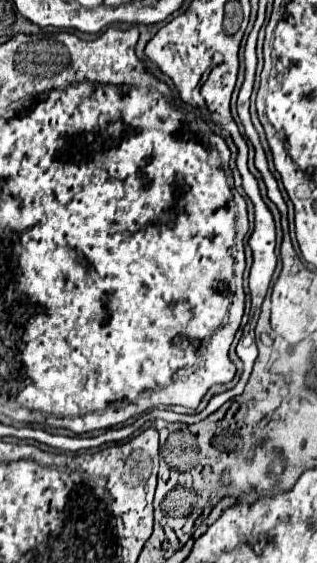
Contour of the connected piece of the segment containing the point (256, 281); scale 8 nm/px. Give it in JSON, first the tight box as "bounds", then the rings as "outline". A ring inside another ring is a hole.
{"bounds":[235,140,277,318],"outline":[[[235,140],[235,146],[237,146],[237,170],[241,172],[241,178],[243,178],[243,190],[245,194],[251,198],[251,202],[255,204],[255,230],[249,238],[249,246],[253,250],[253,266],[251,266],[251,274],[249,274],[249,290],[251,290],[251,296],[253,296],[253,308],[251,308],[251,318],[259,316],[259,310],[261,310],[261,302],[267,294],[267,288],[271,284],[271,276],[273,276],[273,270],[275,270],[275,264],[277,264],[277,256],[275,256],[275,224],[273,224],[273,216],[269,212],[269,208],[265,206],[261,194],[259,194],[259,186],[257,186],[257,180],[253,178],[253,174],[249,172],[247,168],[247,142],[245,140]]]}

